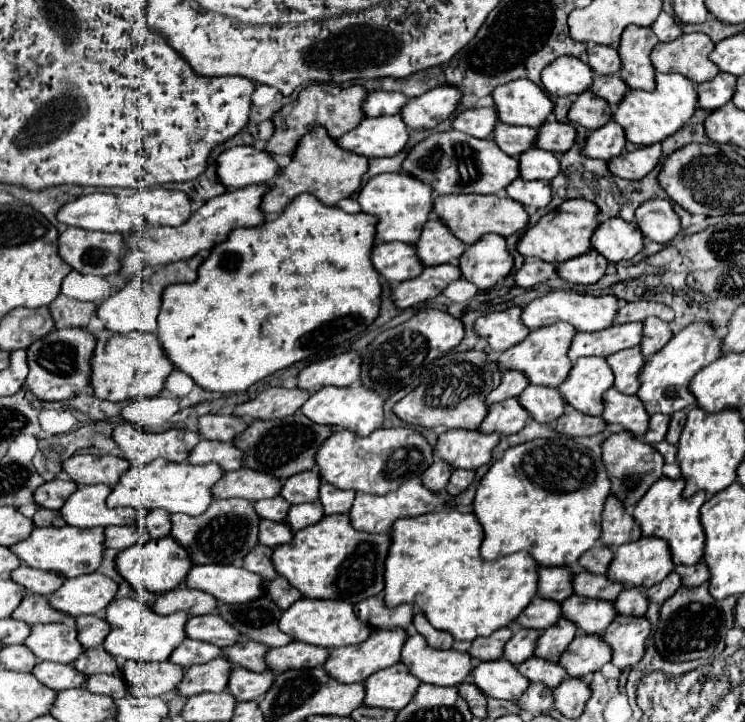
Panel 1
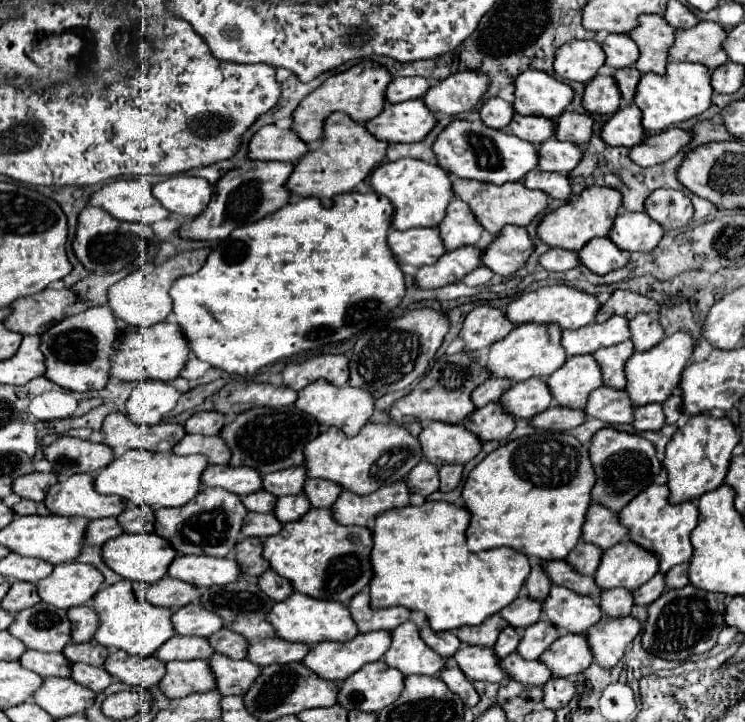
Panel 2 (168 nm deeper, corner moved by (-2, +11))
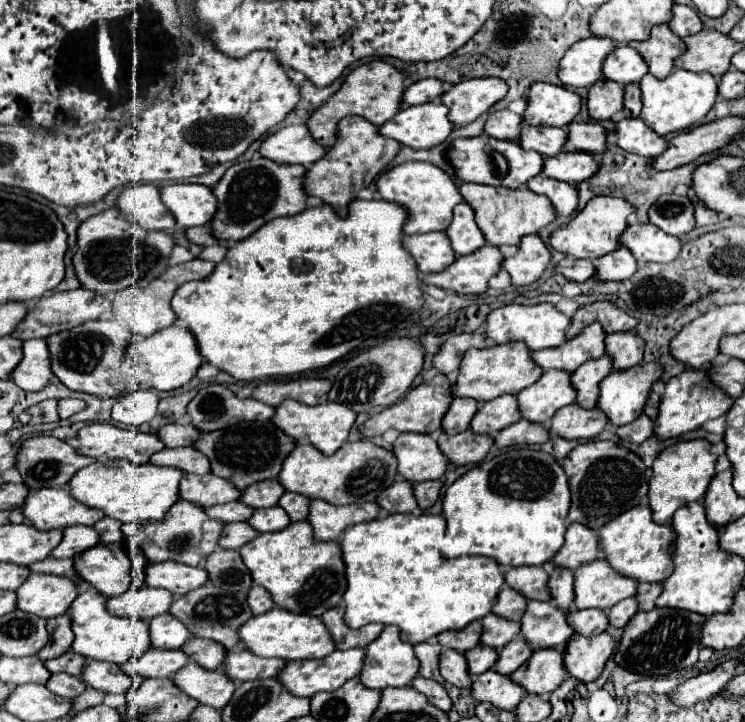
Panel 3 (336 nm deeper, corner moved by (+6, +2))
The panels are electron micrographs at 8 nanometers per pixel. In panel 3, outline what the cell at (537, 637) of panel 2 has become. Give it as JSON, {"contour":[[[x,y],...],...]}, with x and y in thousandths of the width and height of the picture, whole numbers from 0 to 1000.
{"contour":[[[691,882],[683,893],[678,893],[670,902],[670,910],[667,910],[667,918],[662,927],[672,935],[686,935],[715,907],[715,902],[718,899],[713,893],[705,893],[702,882]]]}

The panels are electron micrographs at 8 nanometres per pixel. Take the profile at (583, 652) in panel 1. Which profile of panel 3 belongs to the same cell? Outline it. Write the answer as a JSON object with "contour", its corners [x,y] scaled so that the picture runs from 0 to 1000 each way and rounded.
{"contour":[[[721,899],[707,918],[702,918],[686,940],[707,954],[707,960],[742,960],[758,940],[756,904],[750,899]]]}

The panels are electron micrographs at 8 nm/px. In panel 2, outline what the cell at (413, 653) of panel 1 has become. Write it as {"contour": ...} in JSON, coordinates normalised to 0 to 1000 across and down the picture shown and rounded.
{"contour":[[[552,859],[525,873],[525,898],[517,903],[514,917],[525,925],[533,925],[541,936],[589,936],[589,931],[600,922],[597,914],[592,914],[592,909],[587,909],[565,886],[562,873]]]}

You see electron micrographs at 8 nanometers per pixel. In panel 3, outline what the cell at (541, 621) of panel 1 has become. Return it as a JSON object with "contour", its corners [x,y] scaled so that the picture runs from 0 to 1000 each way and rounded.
{"contour":[[[656,849],[654,855],[648,855],[648,880],[646,880],[648,893],[672,899],[683,888],[689,888],[694,880],[697,877],[694,877],[691,860],[678,860],[675,855],[667,855],[664,849]]]}

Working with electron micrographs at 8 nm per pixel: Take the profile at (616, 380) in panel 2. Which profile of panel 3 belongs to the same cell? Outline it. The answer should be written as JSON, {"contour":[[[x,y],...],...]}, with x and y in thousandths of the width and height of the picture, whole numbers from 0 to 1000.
{"contour":[[[817,492],[783,503],[774,514],[769,514],[766,528],[774,539],[774,558],[785,566],[801,561],[804,553],[804,530],[823,514],[823,503]]]}

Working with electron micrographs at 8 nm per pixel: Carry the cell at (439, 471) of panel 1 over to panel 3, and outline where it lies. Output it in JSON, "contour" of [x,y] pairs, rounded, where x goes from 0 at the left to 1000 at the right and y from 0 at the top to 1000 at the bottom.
{"contour":[[[536,663],[522,677],[511,680],[511,686],[506,688],[506,697],[511,705],[522,711],[560,711],[562,708],[562,699],[554,683],[554,669],[544,663]]]}

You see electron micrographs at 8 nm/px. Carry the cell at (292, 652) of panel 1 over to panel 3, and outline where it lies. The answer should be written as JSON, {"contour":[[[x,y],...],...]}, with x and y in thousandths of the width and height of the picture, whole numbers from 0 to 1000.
{"contour":[[[321,902],[321,904],[305,904],[302,913],[302,932],[315,946],[334,943],[334,940],[356,940],[356,938],[372,938],[377,927],[383,924],[383,916],[358,913],[358,910],[342,910],[342,904]]]}

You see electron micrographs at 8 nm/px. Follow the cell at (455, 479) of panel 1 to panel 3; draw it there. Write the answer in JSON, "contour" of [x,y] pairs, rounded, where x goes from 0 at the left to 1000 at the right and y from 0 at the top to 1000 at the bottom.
{"contour":[[[568,666],[568,669],[560,669],[557,672],[557,688],[560,688],[562,702],[565,705],[576,705],[589,691],[592,675],[595,675],[595,666]]]}

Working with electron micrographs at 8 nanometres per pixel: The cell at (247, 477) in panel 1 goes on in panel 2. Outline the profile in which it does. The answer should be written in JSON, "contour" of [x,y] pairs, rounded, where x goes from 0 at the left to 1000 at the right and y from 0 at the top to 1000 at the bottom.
{"contour":[[[278,645],[270,657],[272,673],[291,673],[318,687],[329,687],[350,679],[350,659],[340,648],[310,648],[310,645]]]}

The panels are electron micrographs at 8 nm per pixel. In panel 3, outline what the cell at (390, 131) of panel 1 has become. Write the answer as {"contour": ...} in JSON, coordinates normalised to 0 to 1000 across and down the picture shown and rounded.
{"contour":[[[595,143],[538,148],[530,162],[509,176],[509,184],[554,206],[579,206],[595,198],[608,179],[600,154]]]}

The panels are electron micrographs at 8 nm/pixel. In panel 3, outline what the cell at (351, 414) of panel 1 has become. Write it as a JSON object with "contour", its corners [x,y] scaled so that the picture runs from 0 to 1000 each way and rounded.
{"contour":[[[388,553],[388,555],[380,555],[372,564],[366,586],[372,591],[377,591],[383,600],[388,600],[388,605],[393,605],[396,611],[415,611],[431,627],[447,630],[463,614],[477,580],[479,580],[479,572],[474,572],[474,566],[468,566],[458,558],[436,555],[436,558],[428,558],[428,561],[409,561],[404,555]]]}

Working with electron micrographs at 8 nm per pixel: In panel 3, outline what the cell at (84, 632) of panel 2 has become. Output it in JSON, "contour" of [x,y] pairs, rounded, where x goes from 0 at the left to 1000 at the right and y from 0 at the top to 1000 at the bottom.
{"contour":[[[79,852],[63,860],[63,871],[68,880],[68,891],[55,899],[52,910],[58,916],[79,910],[82,904],[90,904],[98,891],[98,874],[95,874],[95,855],[93,852]]]}

